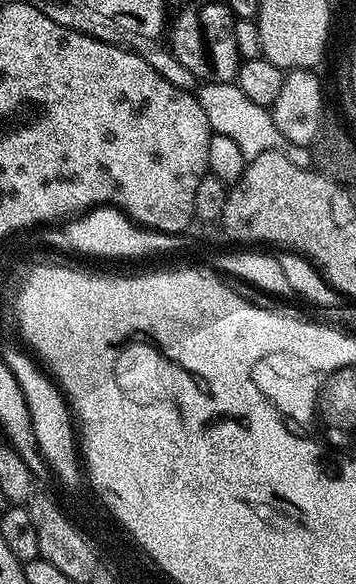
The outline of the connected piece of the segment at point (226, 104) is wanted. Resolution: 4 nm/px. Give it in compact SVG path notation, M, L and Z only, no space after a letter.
M214 81L202 84L199 89L199 100L203 111L207 111L207 123L214 133L219 135L227 135L227 139L232 141L239 147L239 151L243 151L246 162L254 161L259 155L263 155L267 151L275 151L276 153L285 153L287 159L291 159L291 163L295 163L295 167L310 168L313 165L312 152L306 146L296 145L287 139L283 139L283 134L279 132L279 127L275 127L272 112L266 106L254 103L251 99L247 99L247 95L243 95L243 91L236 83L215 83Z

